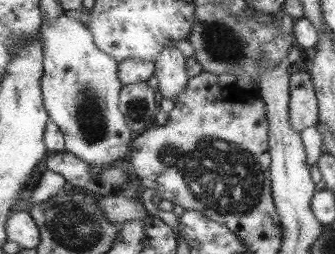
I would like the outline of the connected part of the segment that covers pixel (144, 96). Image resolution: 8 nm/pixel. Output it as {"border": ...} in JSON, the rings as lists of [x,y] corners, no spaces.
{"border":[[[146,82],[124,87],[120,109],[135,133],[142,134],[155,126],[156,116],[161,112],[159,99],[158,89],[148,87]]]}

